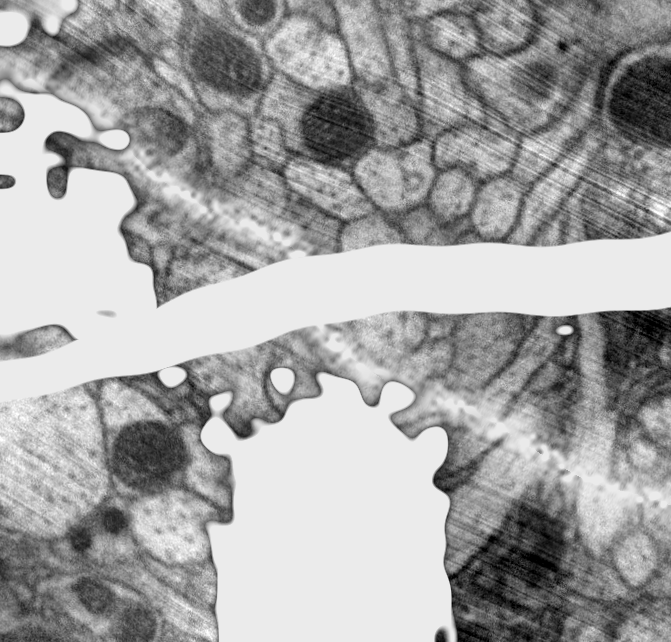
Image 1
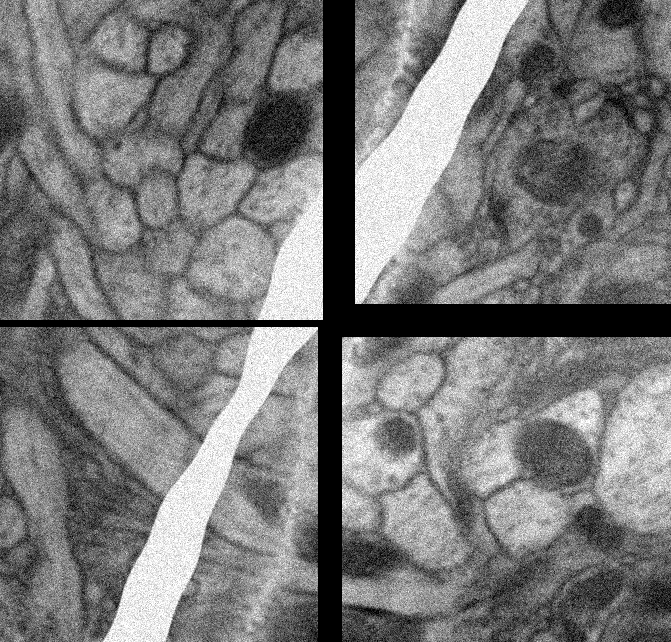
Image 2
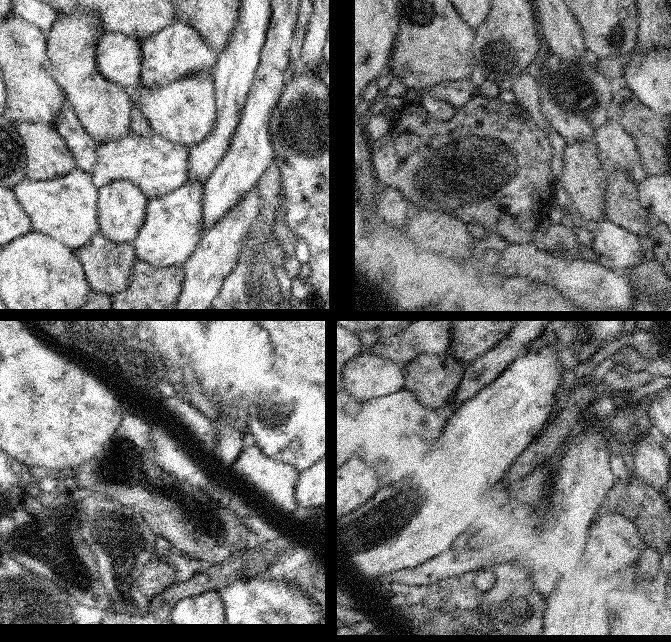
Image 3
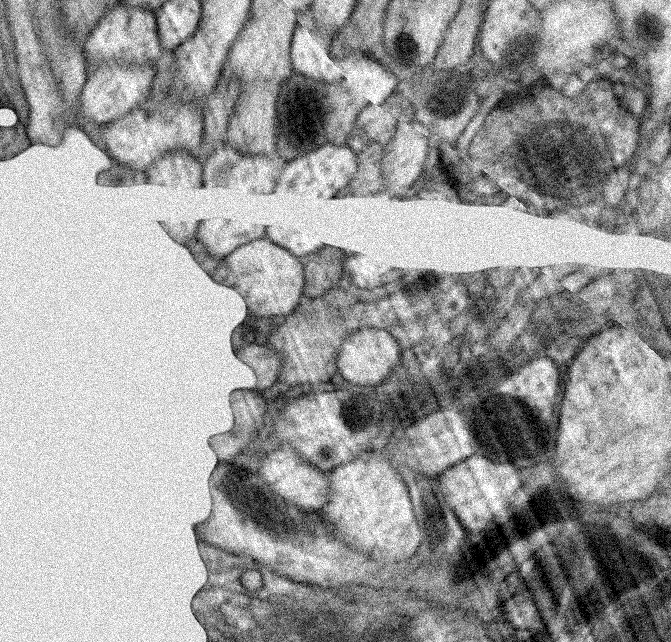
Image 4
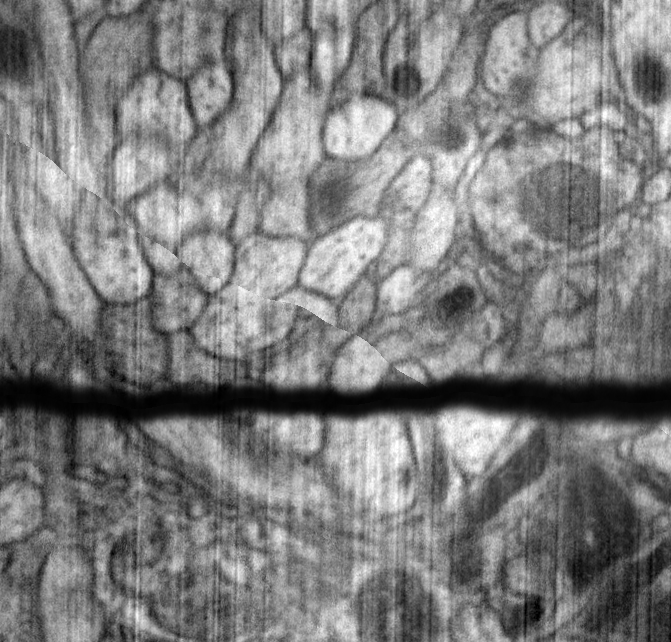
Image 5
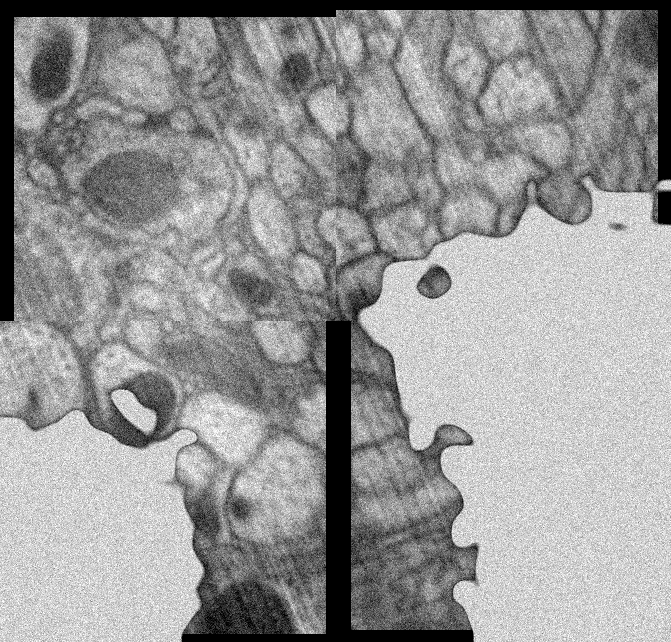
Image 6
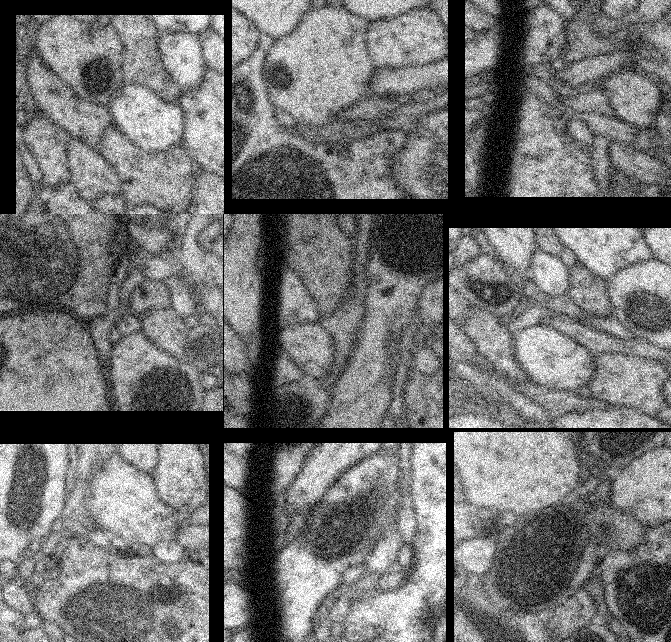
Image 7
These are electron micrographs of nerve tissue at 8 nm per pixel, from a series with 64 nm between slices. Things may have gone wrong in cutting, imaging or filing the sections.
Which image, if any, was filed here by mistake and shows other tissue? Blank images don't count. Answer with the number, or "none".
none

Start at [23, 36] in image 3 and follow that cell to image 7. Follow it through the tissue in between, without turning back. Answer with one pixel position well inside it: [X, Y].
[217, 135]

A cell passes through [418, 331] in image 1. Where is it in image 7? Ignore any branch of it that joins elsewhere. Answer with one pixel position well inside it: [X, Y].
[662, 305]

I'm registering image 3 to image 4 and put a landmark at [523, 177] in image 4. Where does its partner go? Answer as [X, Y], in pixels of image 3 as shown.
[495, 186]

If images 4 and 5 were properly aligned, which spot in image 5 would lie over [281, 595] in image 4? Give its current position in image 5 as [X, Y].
[280, 544]

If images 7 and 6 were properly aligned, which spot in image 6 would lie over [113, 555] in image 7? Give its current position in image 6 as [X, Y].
[132, 127]

